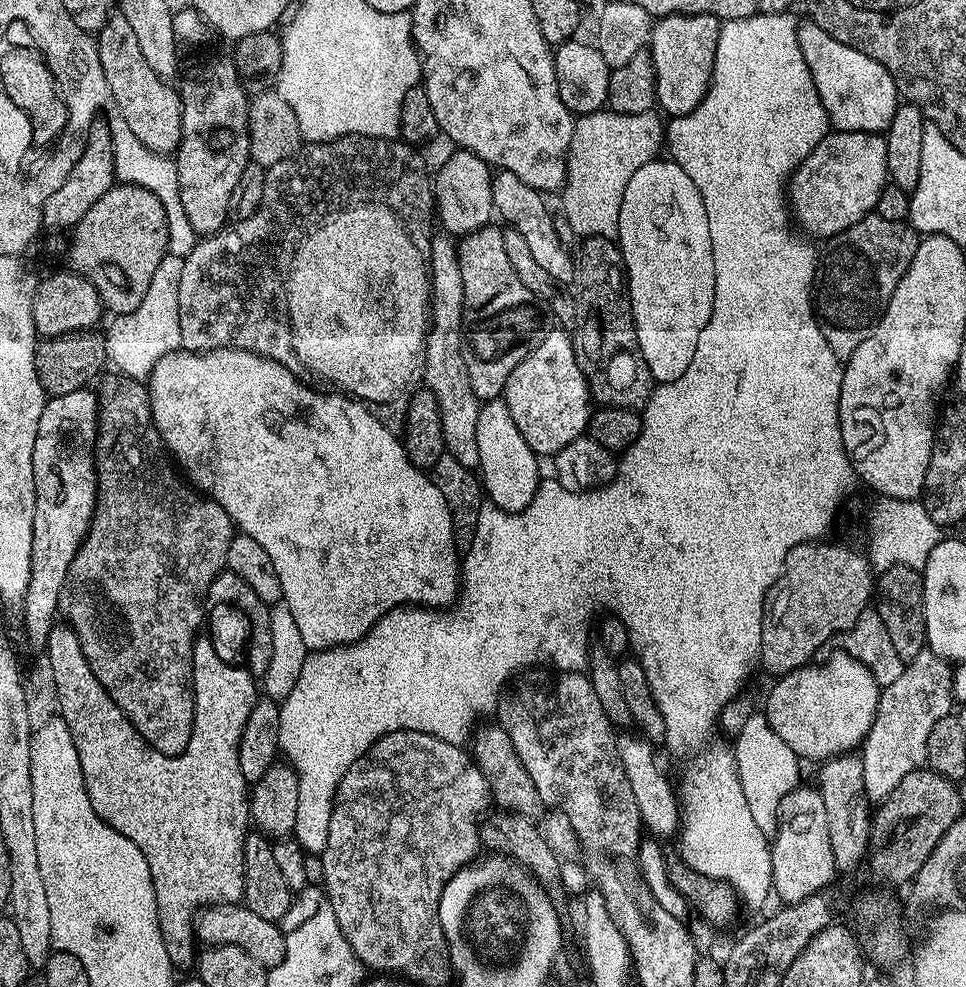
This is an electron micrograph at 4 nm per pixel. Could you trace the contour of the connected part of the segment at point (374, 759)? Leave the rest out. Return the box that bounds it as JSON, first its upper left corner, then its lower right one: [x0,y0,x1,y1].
[322,730,490,952]

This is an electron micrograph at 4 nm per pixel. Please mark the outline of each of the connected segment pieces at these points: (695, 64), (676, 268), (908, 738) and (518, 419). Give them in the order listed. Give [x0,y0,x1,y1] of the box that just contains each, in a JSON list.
[[650,12,721,117],[615,158,714,384],[862,710,930,802],[503,330,594,457]]

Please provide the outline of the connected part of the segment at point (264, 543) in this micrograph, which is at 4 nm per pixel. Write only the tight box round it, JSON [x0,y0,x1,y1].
[150,347,462,650]

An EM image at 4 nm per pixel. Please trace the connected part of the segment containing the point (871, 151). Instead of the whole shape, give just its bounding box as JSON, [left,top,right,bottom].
[794,131,889,238]

